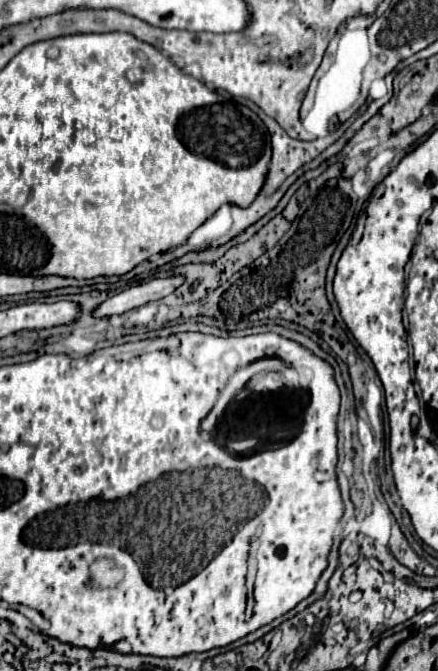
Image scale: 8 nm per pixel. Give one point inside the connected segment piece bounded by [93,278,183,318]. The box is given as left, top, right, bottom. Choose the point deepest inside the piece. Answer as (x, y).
(158, 287)

